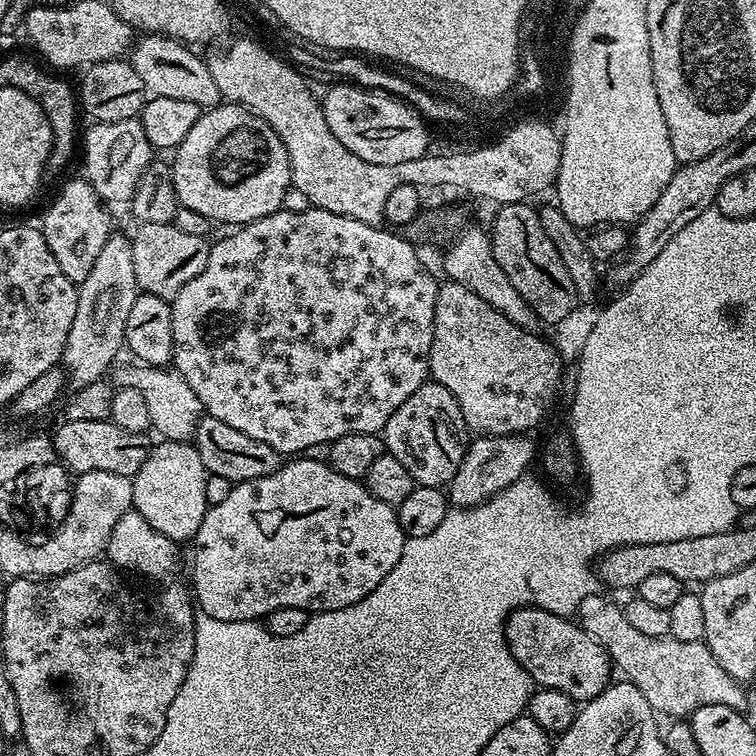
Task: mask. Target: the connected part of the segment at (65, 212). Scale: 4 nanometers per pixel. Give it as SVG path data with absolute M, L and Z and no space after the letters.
M83 178L68 180L60 188L60 193L52 200L52 205L44 212L42 231L46 238L46 246L50 246L50 254L54 254L62 274L70 278L70 282L79 285L90 274L98 254L102 254L102 246L106 246L110 229L108 229L108 212L103 200Z

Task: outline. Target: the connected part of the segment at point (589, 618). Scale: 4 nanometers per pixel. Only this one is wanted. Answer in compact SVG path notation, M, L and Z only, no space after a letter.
M597 594L580 604L577 617L580 626L608 652L613 665L627 675L629 683L638 686L657 715L668 718L686 718L702 706L730 706L743 711L746 694L743 685L726 674L719 666L713 652L703 641L678 642L672 637L650 638L639 633L629 621L623 609Z

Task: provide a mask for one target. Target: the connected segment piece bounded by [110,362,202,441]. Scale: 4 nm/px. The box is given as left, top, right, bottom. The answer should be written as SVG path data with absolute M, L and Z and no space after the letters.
M131 362L132 364L117 363L111 369L110 380L116 388L138 390L146 401L150 413L150 422L157 437L165 440L191 441L196 435L196 427L202 415L200 399L194 390L182 378L179 372L171 367L155 368L149 364Z

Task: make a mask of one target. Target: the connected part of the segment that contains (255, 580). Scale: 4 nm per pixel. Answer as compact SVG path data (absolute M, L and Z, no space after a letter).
M292 458L289 462L281 463L274 474L266 474L266 478L254 478L250 482L233 484L230 494L226 494L226 499L217 504L211 505L207 514L202 518L202 526L198 526L195 536L190 541L192 547L192 584L191 591L194 593L195 603L199 611L210 614L210 618L218 618L226 622L235 620L254 620L269 616L274 610L294 606L301 608L306 613L315 614L318 612L329 612L330 610L342 610L370 594L394 570L398 558L402 558L404 541L406 539L402 526L396 517L396 509L393 505L382 502L370 494L368 485L355 480L346 478L346 474L338 474L323 459L304 460L308 458Z

